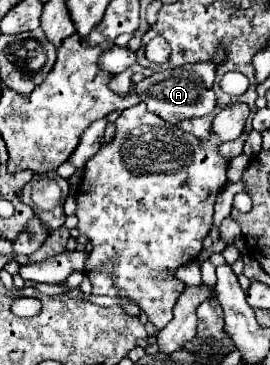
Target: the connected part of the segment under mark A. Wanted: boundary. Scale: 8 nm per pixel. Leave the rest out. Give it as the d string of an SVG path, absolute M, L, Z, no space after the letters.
M216 60L212 62L198 62L198 64L184 64L180 68L156 72L150 78L144 78L142 82L134 84L134 92L140 92L144 96L144 104L150 112L158 114L166 122L178 124L180 120L194 118L194 116L206 116L216 108L216 96L212 90L214 84L214 72L216 72Z

